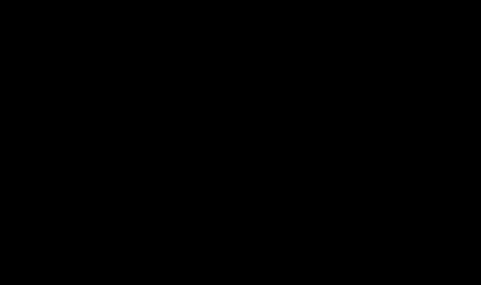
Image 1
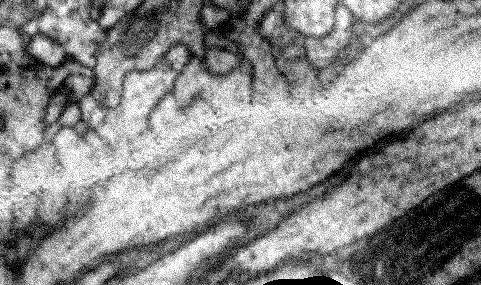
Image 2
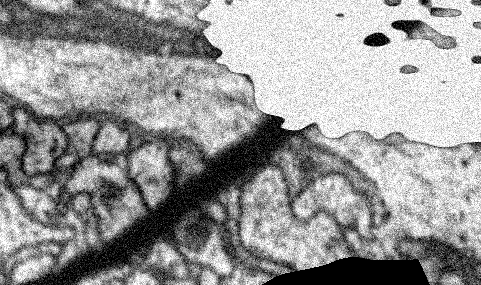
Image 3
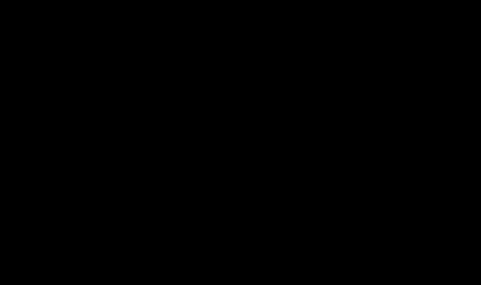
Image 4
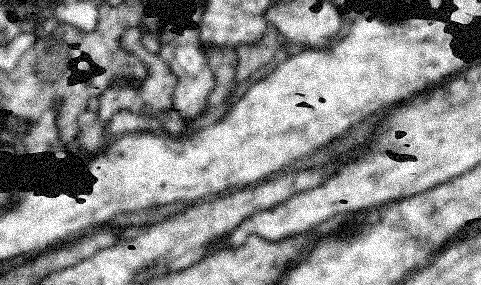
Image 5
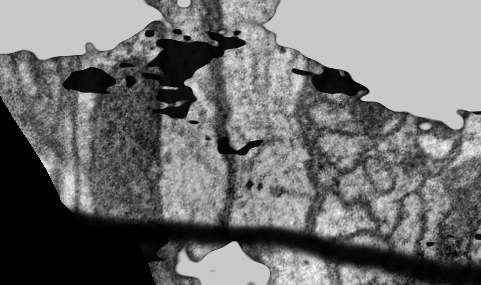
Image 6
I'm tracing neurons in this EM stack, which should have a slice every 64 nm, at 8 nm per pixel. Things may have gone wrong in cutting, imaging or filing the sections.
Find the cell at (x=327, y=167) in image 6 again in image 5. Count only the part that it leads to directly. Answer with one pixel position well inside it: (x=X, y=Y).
(x=174, y=126)

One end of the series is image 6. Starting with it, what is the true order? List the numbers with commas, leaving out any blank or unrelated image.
6, 3, 2, 5

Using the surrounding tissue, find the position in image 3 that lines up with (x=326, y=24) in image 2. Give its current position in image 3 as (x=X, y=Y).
(x=277, y=175)

